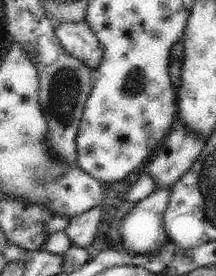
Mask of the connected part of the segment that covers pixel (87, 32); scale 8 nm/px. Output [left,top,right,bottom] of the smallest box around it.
[53,19,103,71]

